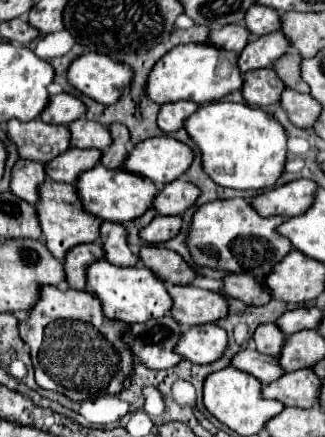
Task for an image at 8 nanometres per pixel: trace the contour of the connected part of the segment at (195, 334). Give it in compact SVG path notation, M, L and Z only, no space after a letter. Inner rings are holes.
M202 324L180 334L174 352L194 364L210 364L222 356L226 348L226 330L216 324Z

